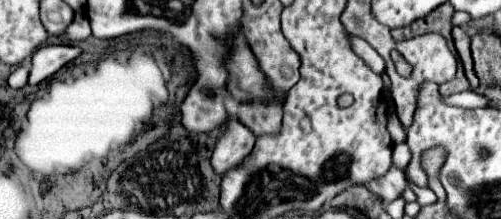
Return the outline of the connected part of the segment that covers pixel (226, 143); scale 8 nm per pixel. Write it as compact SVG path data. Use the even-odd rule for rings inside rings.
M231 117L227 133L219 139L217 149L213 151L211 165L219 175L225 175L225 171L239 167L245 161L245 157L251 155L253 147L255 147L253 133L243 123L239 123L237 117Z

